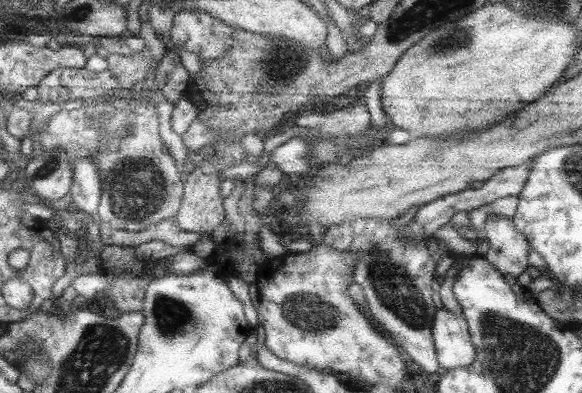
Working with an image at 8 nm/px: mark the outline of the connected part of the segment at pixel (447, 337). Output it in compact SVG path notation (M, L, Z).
M442 305L436 308L433 329L440 367L445 370L464 368L475 359L477 348L473 343L468 321L463 315L457 315Z

